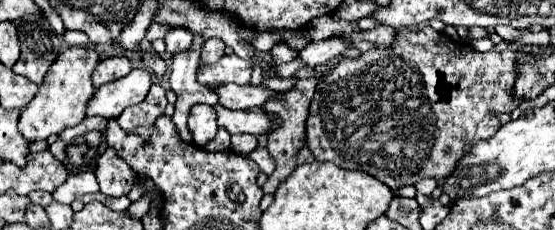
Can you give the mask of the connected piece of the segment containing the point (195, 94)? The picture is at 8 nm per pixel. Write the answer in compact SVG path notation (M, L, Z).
M195 35L193 39L193 47L185 53L175 53L171 57L171 89L177 95L177 103L175 103L175 115L173 115L173 123L179 129L179 135L183 141L191 141L191 131L187 127L187 117L189 117L189 109L197 103L207 103L207 105L219 105L217 95L207 89L201 87L197 83L197 67L199 67L199 51L201 51L201 35Z

